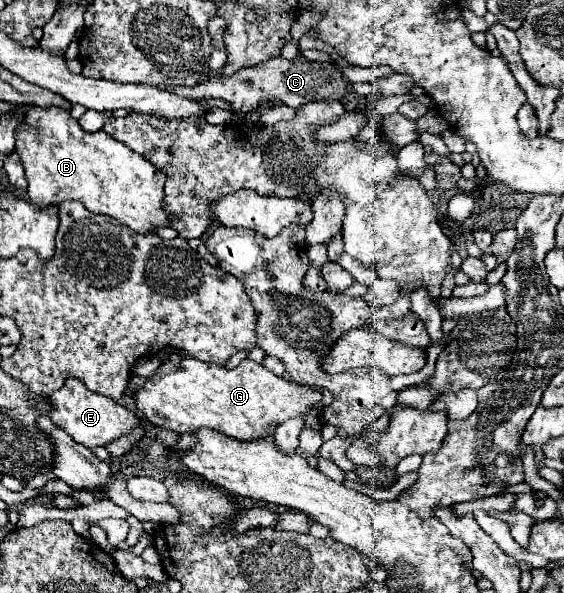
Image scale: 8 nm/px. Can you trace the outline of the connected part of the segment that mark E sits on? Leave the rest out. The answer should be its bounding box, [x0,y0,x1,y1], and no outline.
[49,379,139,447]

